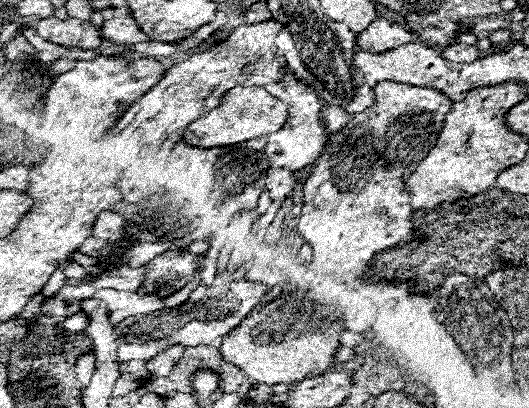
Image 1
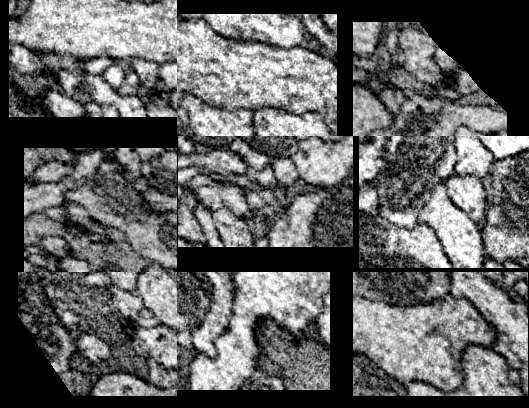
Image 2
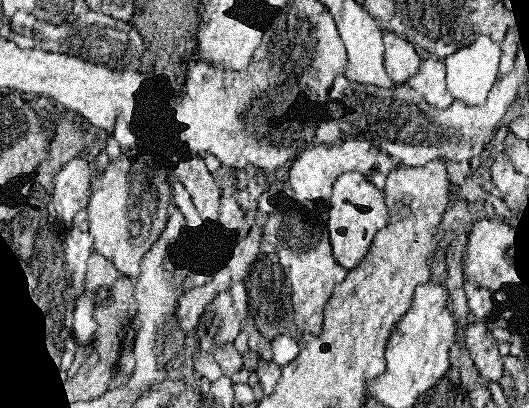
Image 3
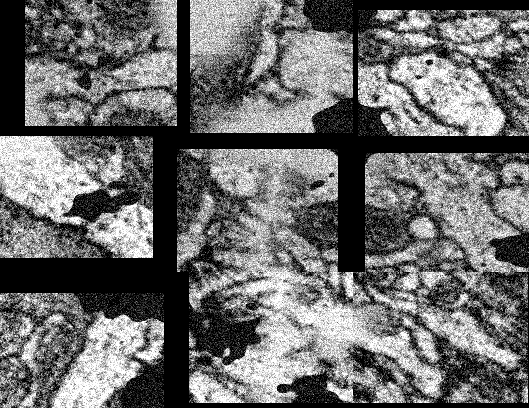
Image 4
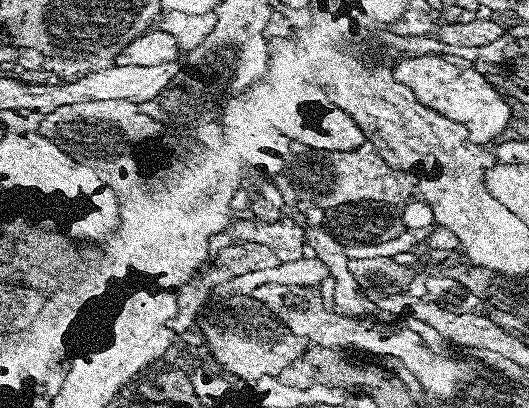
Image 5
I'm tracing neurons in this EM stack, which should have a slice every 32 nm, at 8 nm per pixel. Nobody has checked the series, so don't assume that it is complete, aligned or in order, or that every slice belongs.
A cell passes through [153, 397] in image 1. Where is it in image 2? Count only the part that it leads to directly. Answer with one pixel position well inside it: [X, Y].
[56, 246]

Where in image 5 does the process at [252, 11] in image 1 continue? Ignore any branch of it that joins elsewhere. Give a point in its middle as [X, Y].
[279, 25]

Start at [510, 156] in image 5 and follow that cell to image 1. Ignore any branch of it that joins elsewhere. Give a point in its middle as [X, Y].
[15, 178]

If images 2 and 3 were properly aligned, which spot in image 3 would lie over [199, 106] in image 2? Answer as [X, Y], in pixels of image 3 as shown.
[317, 314]

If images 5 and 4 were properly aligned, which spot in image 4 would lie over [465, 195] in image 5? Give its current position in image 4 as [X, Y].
[469, 213]

